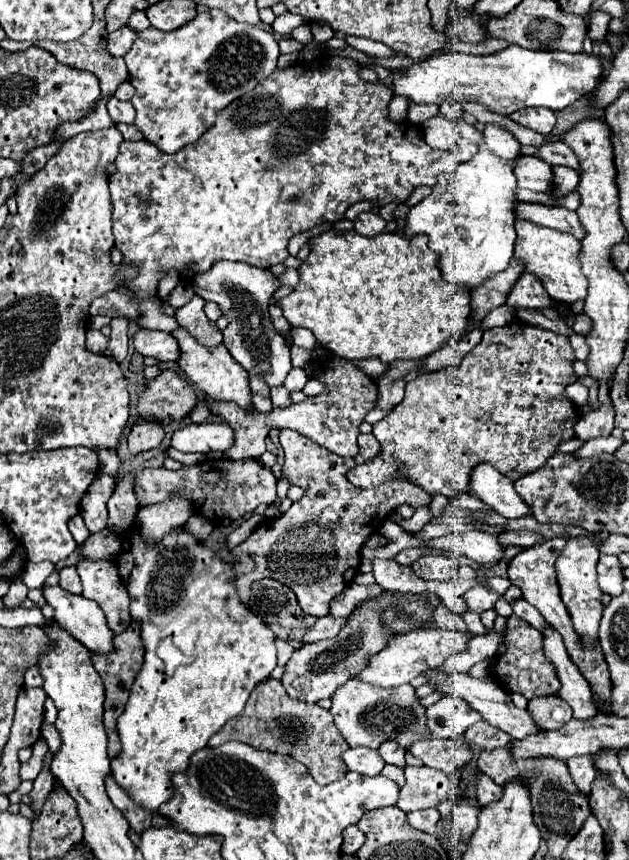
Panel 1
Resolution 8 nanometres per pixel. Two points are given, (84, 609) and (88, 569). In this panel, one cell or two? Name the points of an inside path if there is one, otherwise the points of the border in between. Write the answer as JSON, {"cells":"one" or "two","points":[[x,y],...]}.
{"cells":"two","points":[[81,594],[85,598],[94,600],[99,604],[101,610],[105,613],[107,624],[114,634]]}

